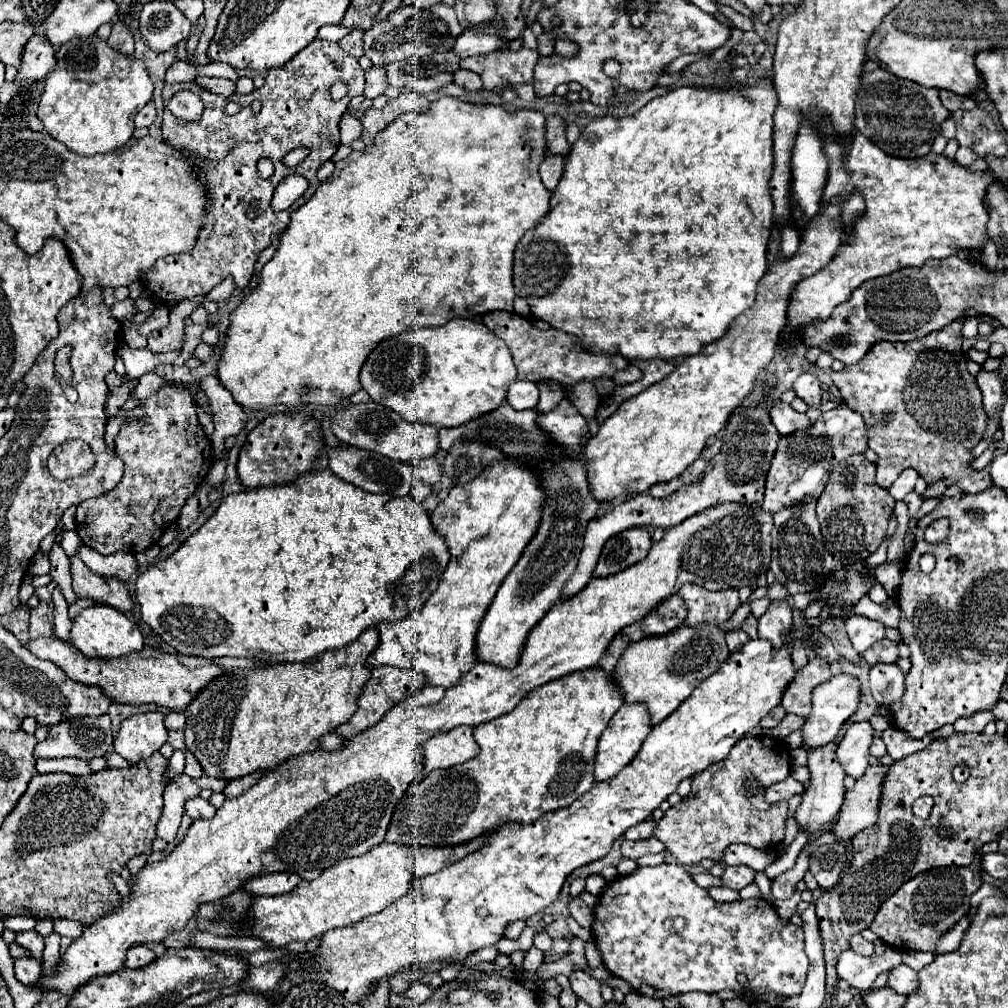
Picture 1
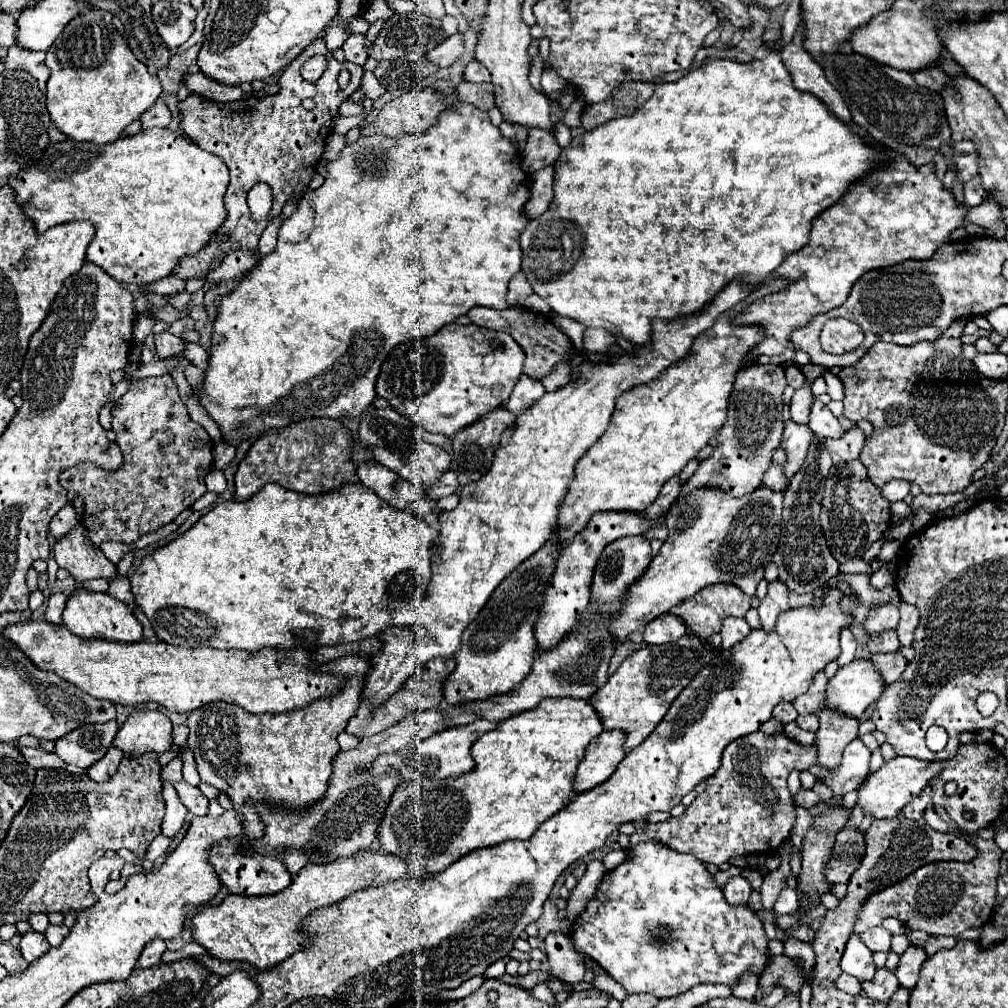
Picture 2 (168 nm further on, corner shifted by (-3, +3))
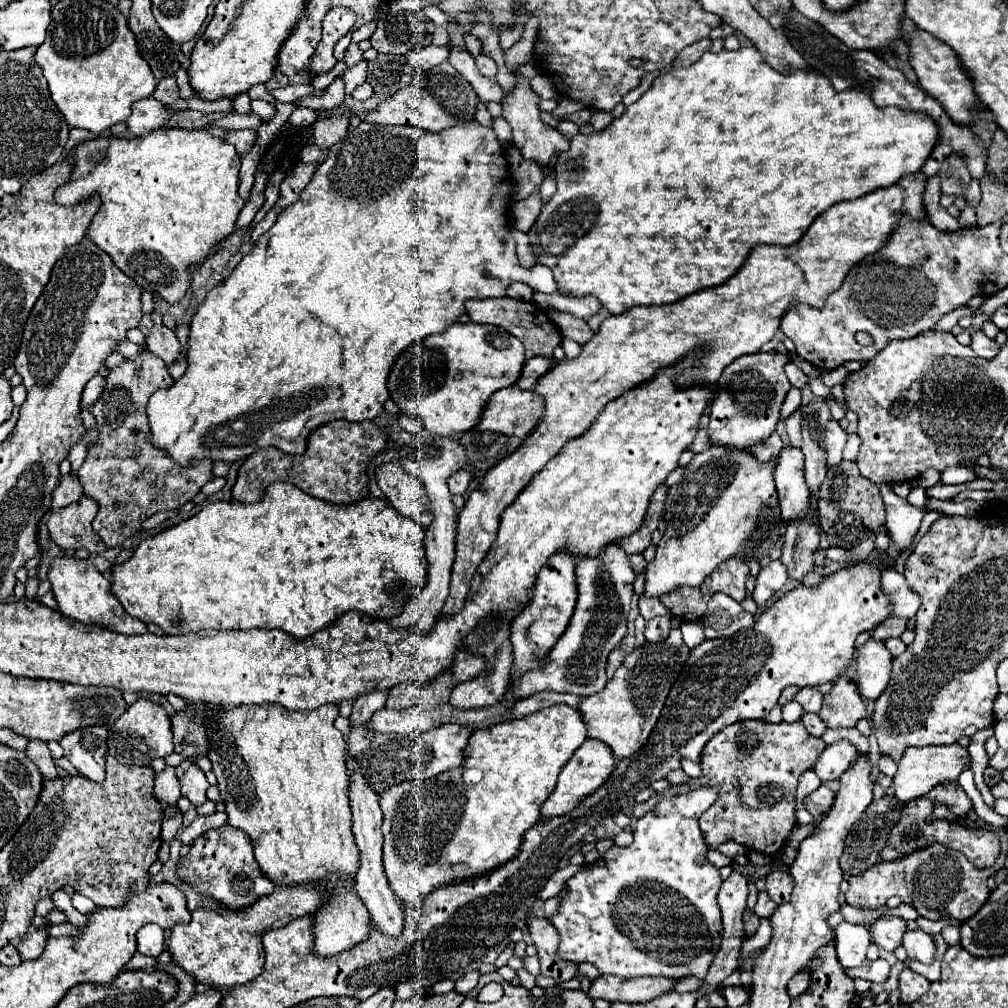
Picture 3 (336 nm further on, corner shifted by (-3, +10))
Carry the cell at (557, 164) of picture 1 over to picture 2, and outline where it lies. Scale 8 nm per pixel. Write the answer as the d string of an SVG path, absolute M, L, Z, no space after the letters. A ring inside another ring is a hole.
M542 168L542 172L536 172L530 178L530 200L524 204L526 208L522 208L522 214L528 216L530 220L538 218L540 214L546 212L546 208L550 206L552 200L552 178L554 176L554 168Z

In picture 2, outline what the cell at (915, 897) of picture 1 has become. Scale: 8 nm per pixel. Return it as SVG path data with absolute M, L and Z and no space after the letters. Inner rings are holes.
M978 840L978 846L980 846L978 860L932 862L914 870L904 880L872 894L858 912L858 918L854 922L854 932L862 934L868 928L880 926L880 922L888 916L900 918L912 930L924 930L934 936L940 934L958 936L968 928L982 926L994 910L996 880L1000 876L1002 850L994 840Z

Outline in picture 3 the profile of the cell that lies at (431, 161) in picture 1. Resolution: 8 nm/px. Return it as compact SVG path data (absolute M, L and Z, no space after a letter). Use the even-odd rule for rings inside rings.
M476 119L464 121L462 125L454 125L440 133L422 131L420 127L412 125L382 127L364 121L356 129L348 129L346 137L330 149L328 159L318 167L318 173L314 173L310 185L302 191L302 197L294 205L290 205L290 209L284 209L278 215L278 221L266 235L262 235L262 241L254 245L254 249L234 267L226 281L214 287L208 293L206 301L196 309L190 323L186 373L170 389L156 391L146 405L152 443L160 449L166 449L166 453L180 465L186 465L192 457L208 457L234 463L270 445L282 449L284 453L300 455L306 449L306 437L318 425L332 419L364 421L380 415L384 409L384 401L390 397L386 389L386 377L394 359L414 341L420 341L434 333L442 333L448 325L458 321L458 317L464 313L464 301L504 297L508 285L514 281L522 281L540 293L556 293L554 277L550 269L546 269L546 265L536 265L532 269L524 269L518 265L516 241L512 237L510 223L510 193L514 181L508 165L498 167L498 161L502 159L502 145L494 129L480 125Z

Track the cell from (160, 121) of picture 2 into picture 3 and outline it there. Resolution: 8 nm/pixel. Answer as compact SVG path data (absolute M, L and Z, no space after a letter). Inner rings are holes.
M154 97L142 99L132 107L132 115L128 117L128 133L134 137L142 137L146 133L152 133L160 127L164 127L172 119L172 111L156 101Z

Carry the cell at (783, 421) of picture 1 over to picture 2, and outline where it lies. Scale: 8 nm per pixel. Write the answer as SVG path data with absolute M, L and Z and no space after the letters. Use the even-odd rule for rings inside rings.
M792 420L786 424L780 446L786 452L786 462L784 462L782 470L784 470L784 476L788 482L800 470L800 466L806 458L808 446L812 442L812 436L814 436L814 432L810 432L810 428L804 424L796 424Z

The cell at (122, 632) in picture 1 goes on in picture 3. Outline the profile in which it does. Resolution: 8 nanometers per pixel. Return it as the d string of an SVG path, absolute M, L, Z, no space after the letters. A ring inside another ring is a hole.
M70 555L58 557L58 559L54 559L54 563L48 571L48 579L52 583L52 593L58 601L62 615L78 619L86 625L98 625L102 629L112 629L114 633L124 633L124 635L146 633L146 625L142 621L126 615L126 611L122 609L122 603L116 601L116 597L110 589L110 581L102 573L98 573L92 563L78 561Z

